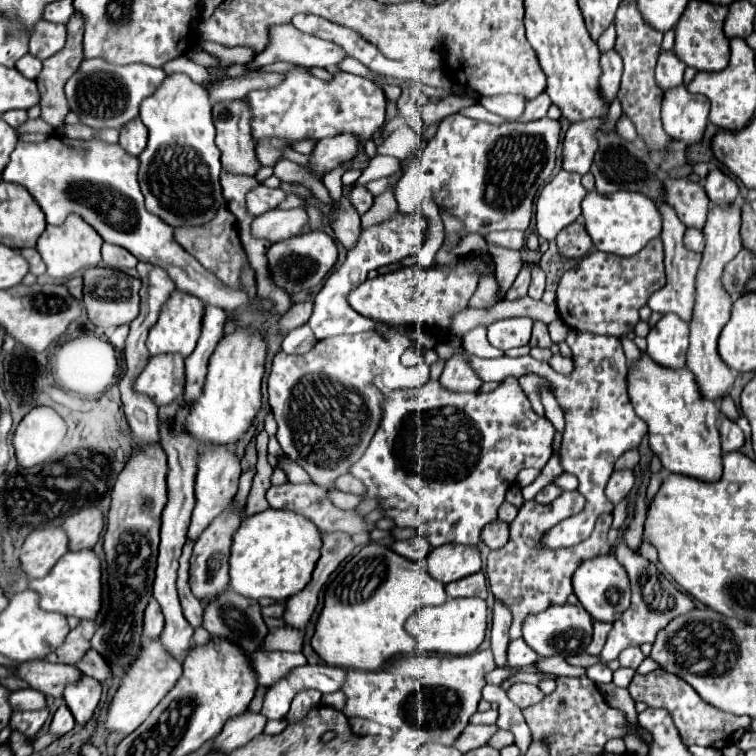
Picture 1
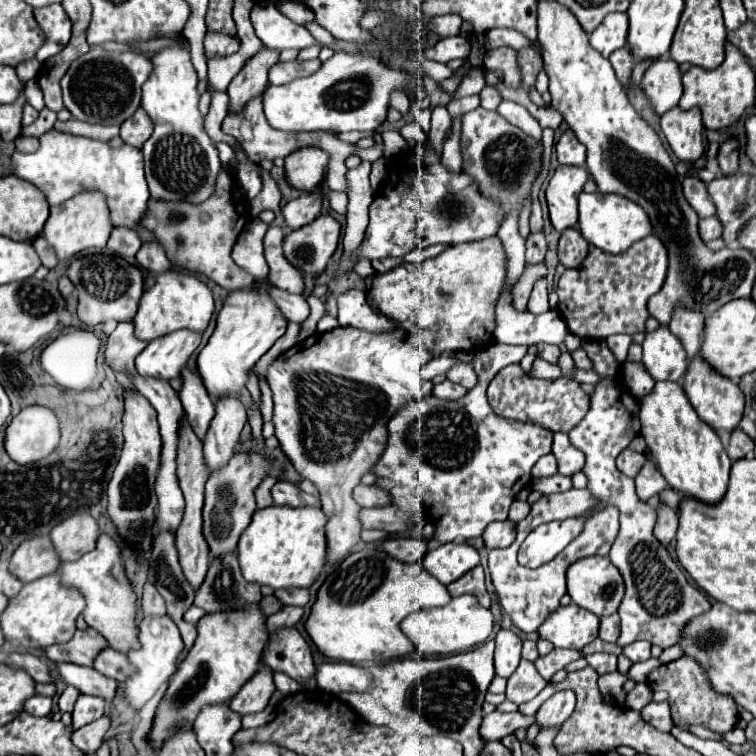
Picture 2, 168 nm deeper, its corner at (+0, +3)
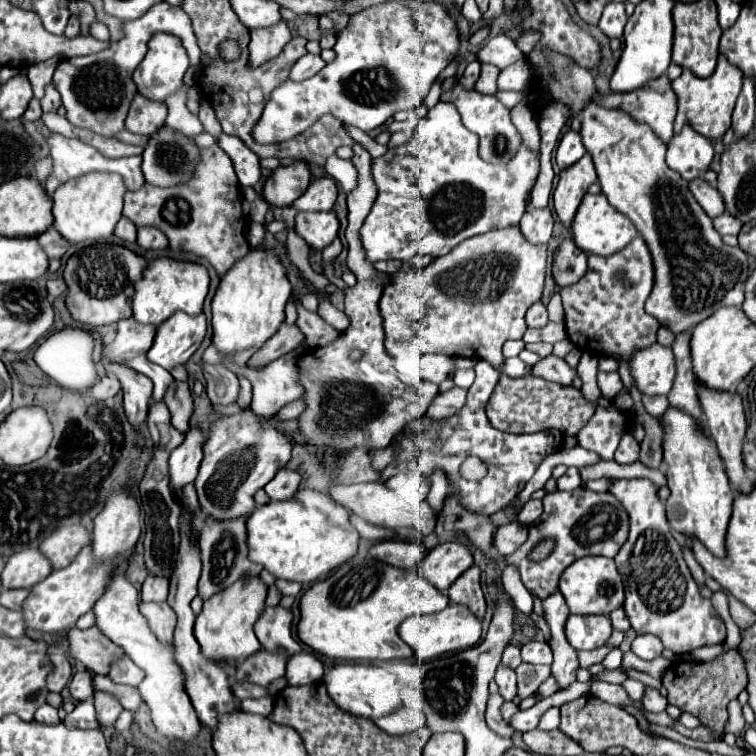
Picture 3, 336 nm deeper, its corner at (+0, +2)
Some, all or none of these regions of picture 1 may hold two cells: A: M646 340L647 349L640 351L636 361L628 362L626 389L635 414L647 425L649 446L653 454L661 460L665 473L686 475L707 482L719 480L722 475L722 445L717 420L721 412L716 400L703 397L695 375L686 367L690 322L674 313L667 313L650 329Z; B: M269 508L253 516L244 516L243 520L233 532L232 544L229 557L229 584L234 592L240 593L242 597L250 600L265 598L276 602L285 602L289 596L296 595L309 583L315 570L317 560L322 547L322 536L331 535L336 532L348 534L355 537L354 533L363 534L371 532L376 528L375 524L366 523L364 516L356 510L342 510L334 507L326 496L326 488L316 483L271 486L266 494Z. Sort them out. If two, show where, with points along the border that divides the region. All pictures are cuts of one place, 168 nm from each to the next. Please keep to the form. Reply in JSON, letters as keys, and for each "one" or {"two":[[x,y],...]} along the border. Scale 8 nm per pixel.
{"A":{"two":[[646,349],[649,356],[664,366],[670,368],[685,367]]},"B":{"two":[[269,508],[286,509],[301,514],[322,535]]}}

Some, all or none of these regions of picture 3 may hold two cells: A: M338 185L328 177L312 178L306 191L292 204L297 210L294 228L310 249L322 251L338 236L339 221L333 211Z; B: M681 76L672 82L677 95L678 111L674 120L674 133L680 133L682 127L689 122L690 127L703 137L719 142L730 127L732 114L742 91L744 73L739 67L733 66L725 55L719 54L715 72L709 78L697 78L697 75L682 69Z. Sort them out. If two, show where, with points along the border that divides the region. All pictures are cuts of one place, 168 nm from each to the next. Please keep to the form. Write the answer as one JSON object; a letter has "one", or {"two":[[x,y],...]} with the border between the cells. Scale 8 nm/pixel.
{"A":{"two":[[332,210],[315,211],[298,212]]},"B":"one"}

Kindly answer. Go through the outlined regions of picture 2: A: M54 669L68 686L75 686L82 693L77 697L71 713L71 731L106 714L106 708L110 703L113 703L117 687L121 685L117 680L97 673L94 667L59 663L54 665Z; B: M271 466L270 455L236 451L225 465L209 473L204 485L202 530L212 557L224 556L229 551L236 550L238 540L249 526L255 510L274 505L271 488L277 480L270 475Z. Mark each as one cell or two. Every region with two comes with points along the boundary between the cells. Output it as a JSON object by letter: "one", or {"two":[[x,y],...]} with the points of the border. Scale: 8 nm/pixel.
{"A":{"two":[[82,693],[97,695],[108,704]]},"B":{"two":[[269,475],[254,490],[256,508]]}}

